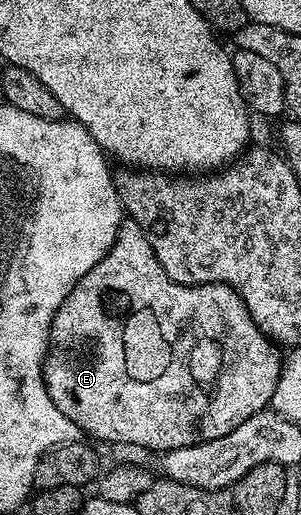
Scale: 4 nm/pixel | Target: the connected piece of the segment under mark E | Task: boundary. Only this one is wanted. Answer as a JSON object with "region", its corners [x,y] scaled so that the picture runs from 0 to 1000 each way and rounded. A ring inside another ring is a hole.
{"region":[[[415,421],[352,497],[339,497],[339,505],[326,505],[326,513],[312,513],[312,520],[299,520],[299,528],[286,528],[259,551],[246,551],[233,575],[219,575],[206,598],[193,598],[179,614],[159,647],[159,689],[146,695],[146,751],[166,761],[179,784],[193,784],[189,798],[206,800],[209,810],[233,808],[233,816],[246,816],[246,823],[259,823],[266,837],[296,852],[336,850],[346,858],[402,858],[412,866],[468,866],[478,874],[542,878],[618,870],[684,854],[724,854],[724,847],[777,839],[804,816],[831,816],[831,808],[880,794],[900,783],[910,753],[930,736],[937,687],[930,695],[927,683],[904,658],[864,643],[824,600],[804,592],[794,563],[734,548],[621,555],[565,544],[538,513],[525,513],[512,482],[498,482],[498,466],[485,466],[472,443],[458,443],[445,425]]]}

